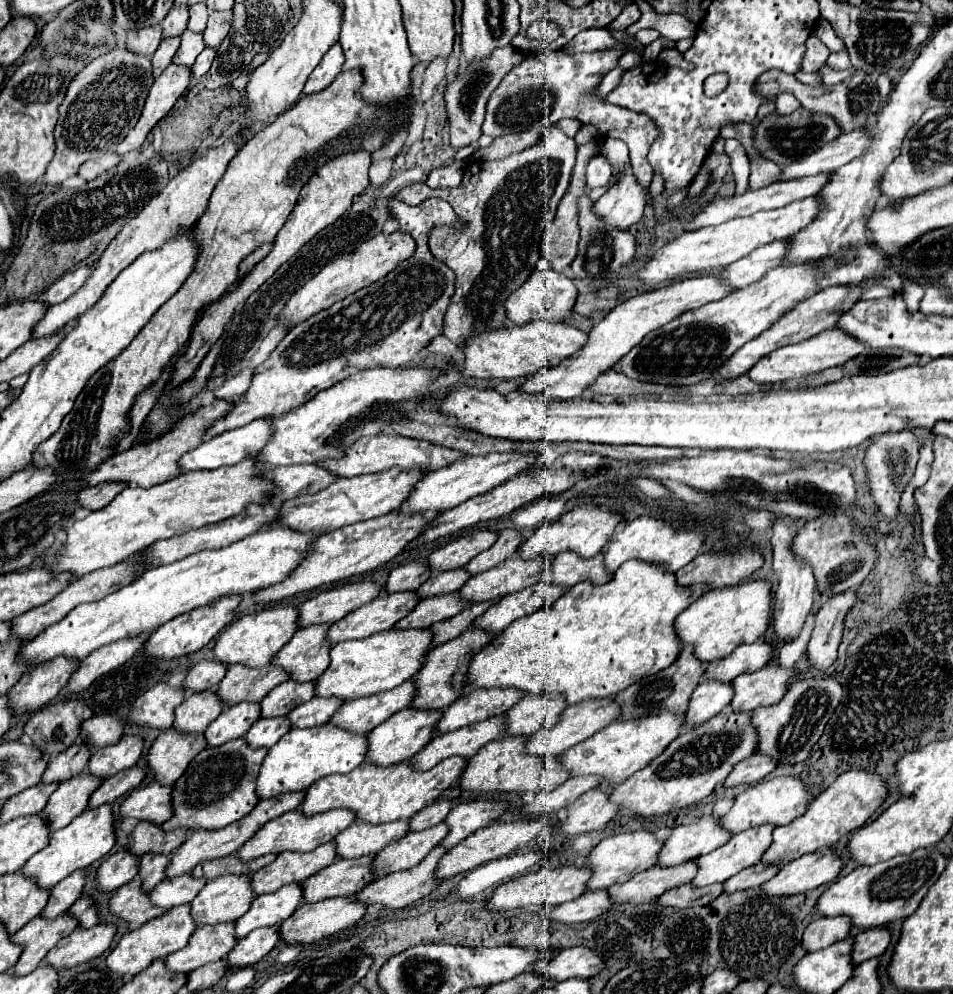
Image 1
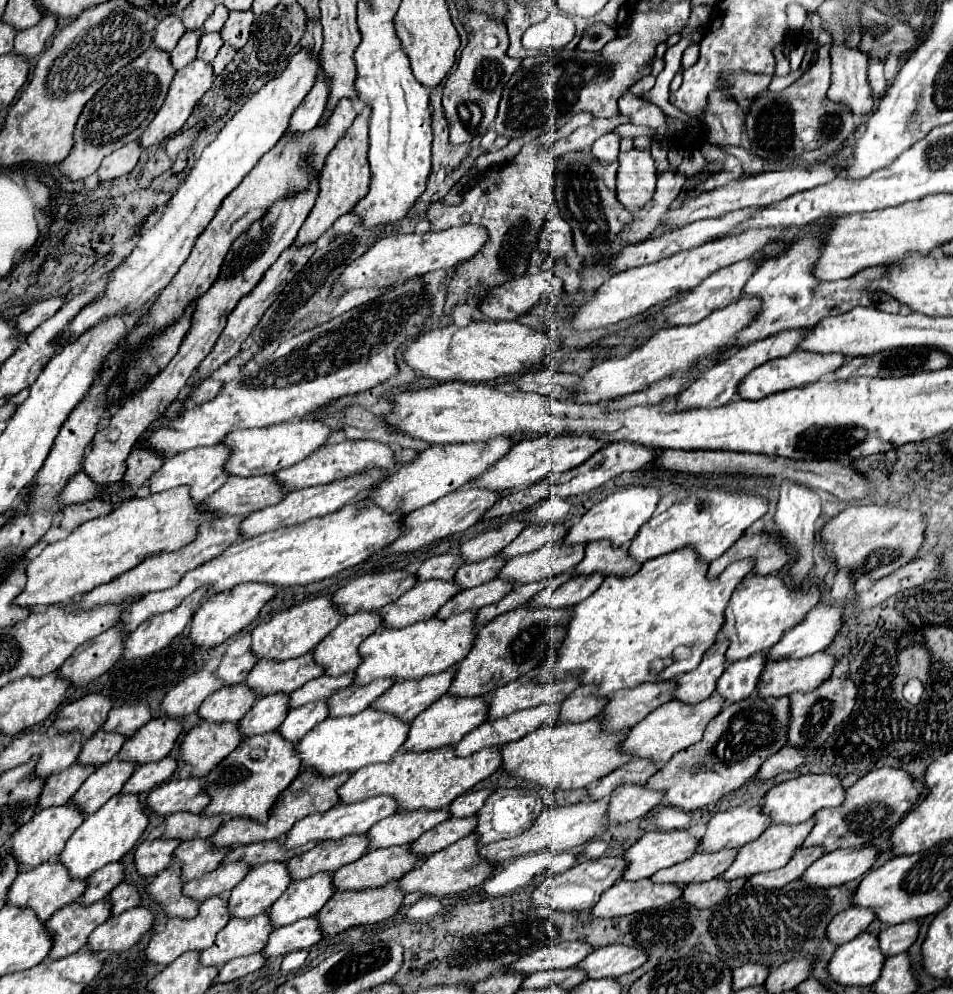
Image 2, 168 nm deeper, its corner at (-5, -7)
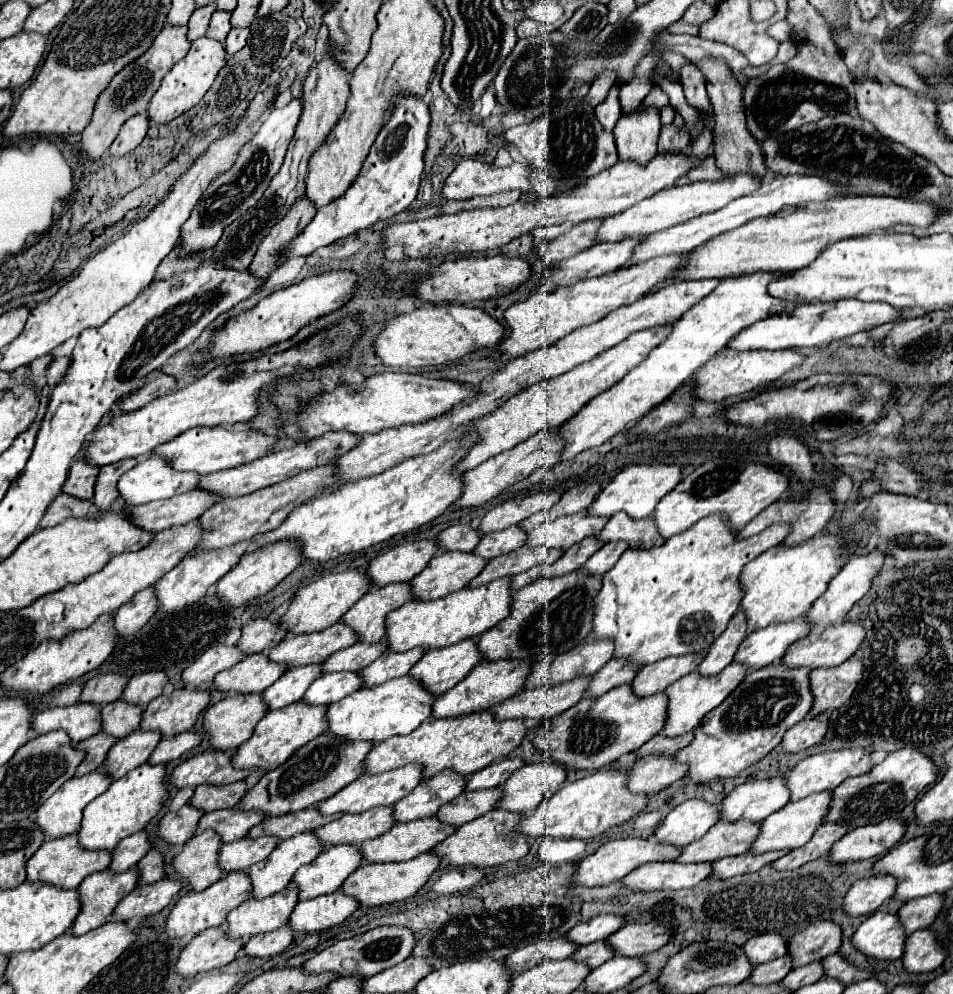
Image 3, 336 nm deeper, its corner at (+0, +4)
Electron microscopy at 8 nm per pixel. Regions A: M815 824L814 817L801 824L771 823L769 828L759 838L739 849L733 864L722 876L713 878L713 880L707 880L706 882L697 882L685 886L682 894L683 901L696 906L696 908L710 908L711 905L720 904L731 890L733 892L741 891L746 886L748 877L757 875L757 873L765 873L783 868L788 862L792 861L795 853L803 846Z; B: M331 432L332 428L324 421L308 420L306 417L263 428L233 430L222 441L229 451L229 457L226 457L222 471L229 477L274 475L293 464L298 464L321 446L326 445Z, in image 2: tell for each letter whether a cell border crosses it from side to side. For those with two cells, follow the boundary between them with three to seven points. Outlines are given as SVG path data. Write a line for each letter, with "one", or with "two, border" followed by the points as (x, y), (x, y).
A: two, border (721, 876), (730, 880), (742, 876), (747, 877)
B: one

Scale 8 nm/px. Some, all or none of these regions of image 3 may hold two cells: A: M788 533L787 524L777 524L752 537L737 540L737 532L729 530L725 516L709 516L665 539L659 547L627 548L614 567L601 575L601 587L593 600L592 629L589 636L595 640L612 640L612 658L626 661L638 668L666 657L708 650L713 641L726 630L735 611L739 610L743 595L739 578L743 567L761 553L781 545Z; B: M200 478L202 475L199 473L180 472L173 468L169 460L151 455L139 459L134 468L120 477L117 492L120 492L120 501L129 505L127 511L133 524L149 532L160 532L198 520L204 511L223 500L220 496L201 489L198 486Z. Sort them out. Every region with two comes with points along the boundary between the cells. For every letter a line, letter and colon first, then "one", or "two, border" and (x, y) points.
A: one
B: two, border (197, 485), (195, 488), (181, 494), (129, 506)

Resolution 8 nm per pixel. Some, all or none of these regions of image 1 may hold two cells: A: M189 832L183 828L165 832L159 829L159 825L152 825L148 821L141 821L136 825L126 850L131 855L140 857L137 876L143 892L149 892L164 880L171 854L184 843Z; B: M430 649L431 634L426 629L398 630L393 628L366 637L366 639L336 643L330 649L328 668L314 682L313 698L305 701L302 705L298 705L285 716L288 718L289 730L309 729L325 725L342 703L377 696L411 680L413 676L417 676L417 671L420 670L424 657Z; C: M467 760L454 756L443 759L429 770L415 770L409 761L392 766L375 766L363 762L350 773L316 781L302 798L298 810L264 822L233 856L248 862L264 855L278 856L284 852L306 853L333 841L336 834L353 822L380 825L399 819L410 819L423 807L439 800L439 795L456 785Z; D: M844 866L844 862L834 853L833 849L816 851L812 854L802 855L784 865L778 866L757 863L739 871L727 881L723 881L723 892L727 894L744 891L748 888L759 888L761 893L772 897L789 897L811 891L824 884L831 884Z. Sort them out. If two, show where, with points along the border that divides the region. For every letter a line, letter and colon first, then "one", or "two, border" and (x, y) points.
A: two, border (170, 855), (147, 853), (140, 857)
B: two, border (313, 697), (334, 698), (342, 702)
C: two, border (297, 811), (304, 816), (313, 816), (334, 808), (345, 808), (355, 821)
D: two, border (780, 866), (777, 872), (759, 887)

